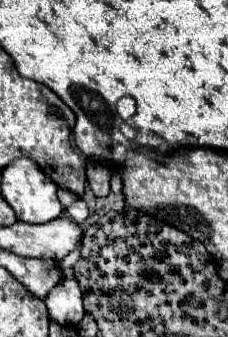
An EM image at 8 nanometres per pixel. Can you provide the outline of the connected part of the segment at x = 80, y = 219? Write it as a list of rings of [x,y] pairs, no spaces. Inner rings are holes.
[[[76,201],[74,205],[70,205],[68,209],[68,215],[70,215],[70,219],[74,221],[74,223],[84,223],[84,219],[88,217],[88,207],[86,207],[86,203],[82,203],[82,201]]]

